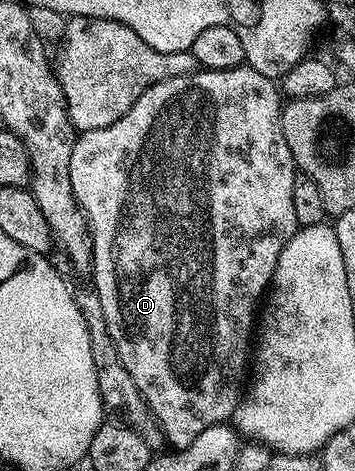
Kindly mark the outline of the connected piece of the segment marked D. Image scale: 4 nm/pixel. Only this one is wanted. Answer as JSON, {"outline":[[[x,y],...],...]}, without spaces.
{"outline":[[[243,64],[231,70],[199,68],[193,74],[152,84],[140,96],[140,100],[136,100],[136,104],[132,104],[132,108],[128,108],[120,120],[116,120],[116,124],[108,128],[81,131],[74,139],[70,165],[72,192],[78,207],[86,214],[86,223],[90,226],[90,235],[94,241],[93,289],[100,300],[100,308],[104,308],[108,336],[112,336],[112,344],[116,344],[116,352],[120,352],[124,368],[128,368],[132,380],[136,380],[136,388],[140,388],[154,417],[161,424],[165,441],[169,445],[171,442],[174,448],[192,444],[192,440],[196,440],[204,428],[221,426],[233,419],[234,410],[244,393],[242,377],[246,370],[248,374],[248,355],[252,350],[252,335],[256,330],[256,311],[260,299],[267,293],[274,278],[280,252],[300,228],[296,211],[292,208],[292,184],[296,167],[288,140],[284,140],[283,105],[284,98],[275,79],[256,72],[251,66]]]}

